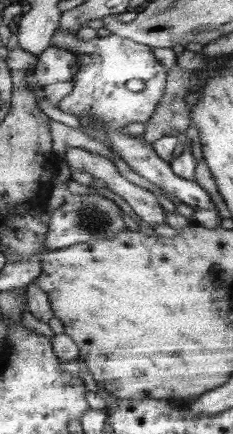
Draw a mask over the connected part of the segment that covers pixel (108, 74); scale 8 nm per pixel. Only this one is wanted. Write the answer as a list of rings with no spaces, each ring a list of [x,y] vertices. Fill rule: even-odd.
[[[57,30],[52,38],[53,46],[72,52],[78,58],[78,74],[71,80],[74,84],[71,94],[58,102],[57,107],[63,112],[74,114],[77,118],[89,115],[94,123],[105,125],[108,129],[123,129],[133,122],[147,122],[156,112],[157,105],[163,98],[163,90],[167,90],[167,69],[160,63],[160,59],[152,51],[152,47],[129,40],[127,37],[111,33],[107,37],[95,37],[82,41],[76,37],[77,30],[62,32]],[[133,78],[140,78],[145,82],[143,91],[129,91],[125,84]]]

